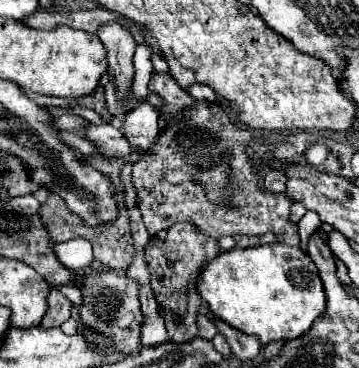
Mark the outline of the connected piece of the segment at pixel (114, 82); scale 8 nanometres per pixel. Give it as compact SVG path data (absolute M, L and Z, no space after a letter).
M109 22L99 30L99 40L103 42L109 60L109 84L105 86L107 110L111 118L123 122L129 112L121 108L121 100L125 100L125 88L133 86L135 40L123 26L115 22Z

